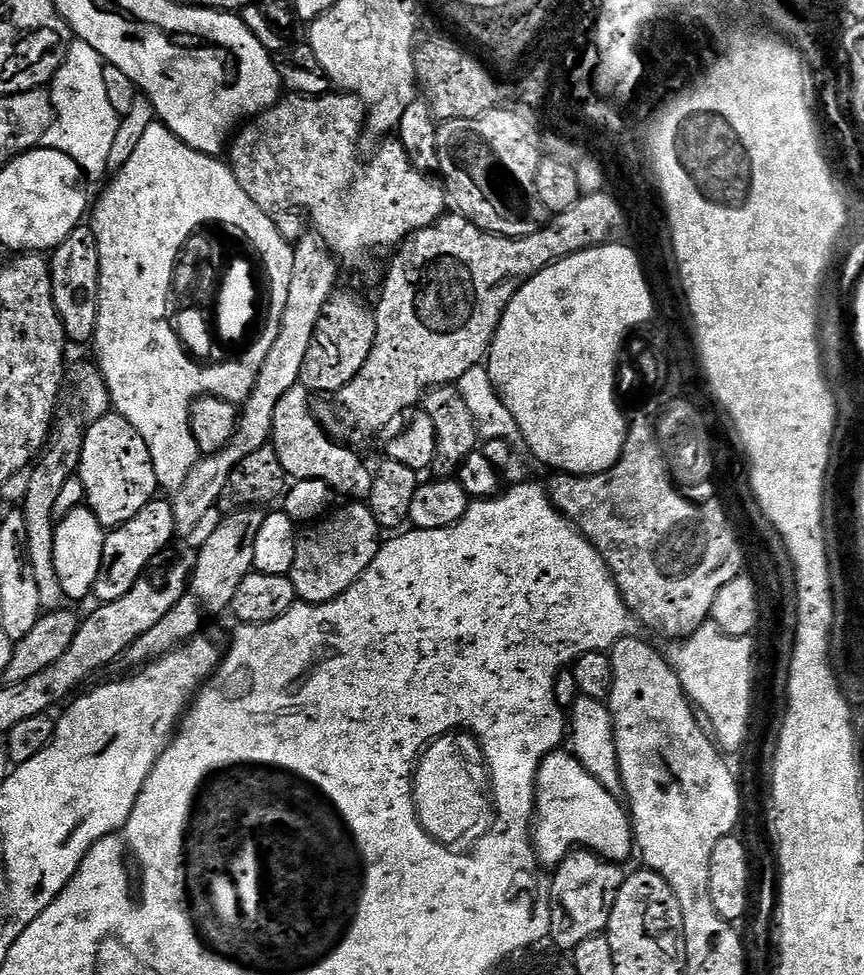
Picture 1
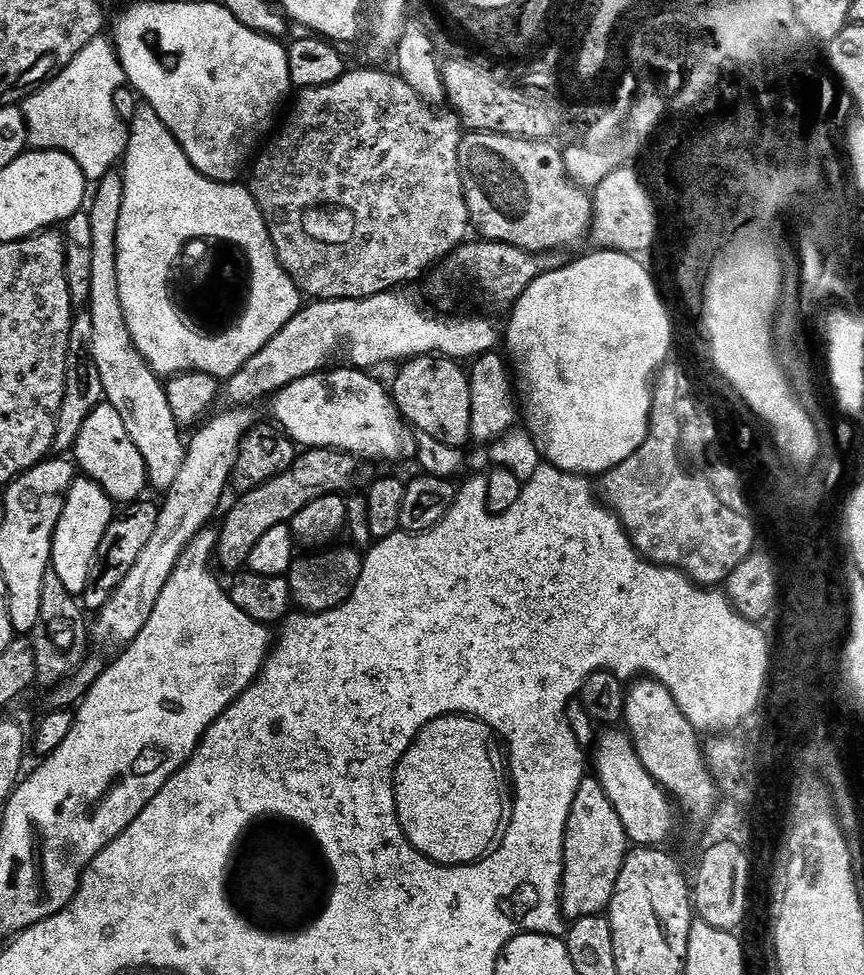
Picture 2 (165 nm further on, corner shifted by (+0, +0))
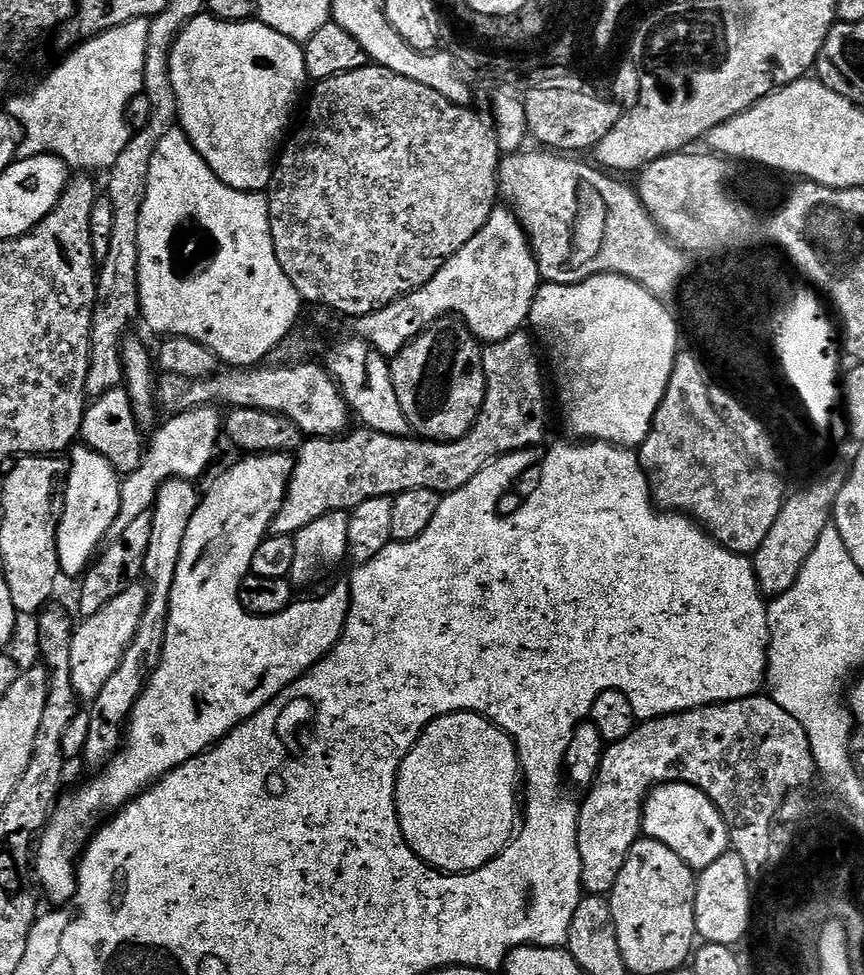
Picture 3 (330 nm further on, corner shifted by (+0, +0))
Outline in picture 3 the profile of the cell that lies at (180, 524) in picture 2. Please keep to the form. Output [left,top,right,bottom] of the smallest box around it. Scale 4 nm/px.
[70,583,148,702]

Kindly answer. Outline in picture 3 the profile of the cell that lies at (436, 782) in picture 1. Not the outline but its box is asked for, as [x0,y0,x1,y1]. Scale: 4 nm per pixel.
[395,712,520,875]

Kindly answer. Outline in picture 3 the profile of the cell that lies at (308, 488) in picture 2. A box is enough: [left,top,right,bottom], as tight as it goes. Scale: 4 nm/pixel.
[271,330,548,536]

